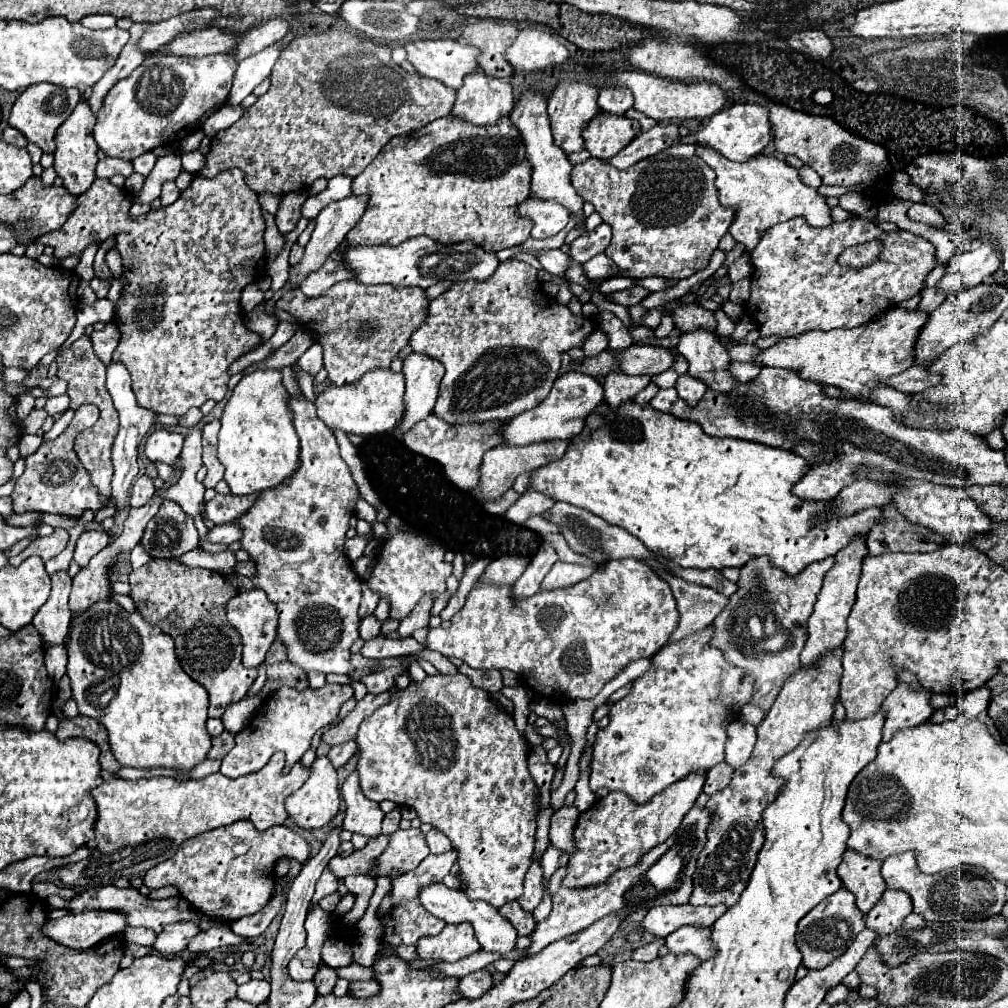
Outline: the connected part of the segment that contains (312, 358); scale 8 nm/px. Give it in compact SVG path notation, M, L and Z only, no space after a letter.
M313 343L299 359L297 359L297 365L303 369L303 371L309 371L311 375L317 375L317 371L323 367L323 349L319 343Z

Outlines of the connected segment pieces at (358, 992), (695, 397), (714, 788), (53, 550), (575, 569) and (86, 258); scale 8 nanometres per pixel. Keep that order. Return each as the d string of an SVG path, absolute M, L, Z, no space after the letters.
M371 979L371 981L353 981L349 985L349 995L353 995L353 997L363 999L363 997L371 997L375 993L379 993L379 983L375 979Z
M685 373L685 375L681 375L681 377L677 379L675 389L677 389L677 393L679 393L681 399L685 399L689 405L695 405L695 403L703 397L707 385L703 385L701 379L695 379L695 377L691 377L689 373Z
M719 763L719 765L715 765L715 767L709 769L707 775L705 775L707 779L705 779L705 787L703 787L703 791L705 791L707 795L713 795L713 793L725 789L725 787L729 785L729 781L731 781L731 775L733 775L733 769L727 767L727 763Z
M55 527L55 531L49 537L39 537L39 541L33 541L25 551L11 557L9 563L11 565L21 565L31 555L37 555L43 561L47 561L47 559L59 555L63 549L67 549L67 545L69 545L69 533L63 527Z
M557 561L551 567L551 571L545 575L545 579L541 583L541 589L543 591L551 591L551 589L559 589L559 587L571 587L571 585L587 579L593 571L595 571L595 567Z
M93 243L93 245L89 245L85 251L83 251L83 255L81 255L81 261L79 261L79 265L75 267L75 273L81 277L81 279L93 279L93 259L95 259L95 253L97 253L97 249L99 249L99 243Z

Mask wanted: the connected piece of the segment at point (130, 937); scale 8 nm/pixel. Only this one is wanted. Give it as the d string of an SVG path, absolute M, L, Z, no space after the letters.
M127 927L123 931L123 937L127 943L135 943L135 945L147 945L151 947L153 941L155 941L155 933L153 931L147 931L143 927Z

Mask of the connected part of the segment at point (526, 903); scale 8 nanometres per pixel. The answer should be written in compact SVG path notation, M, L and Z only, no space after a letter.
M531 857L531 865L523 879L523 895L517 901L525 911L533 911L543 901L543 891L545 891L545 879L541 859Z

